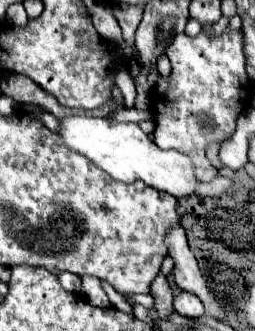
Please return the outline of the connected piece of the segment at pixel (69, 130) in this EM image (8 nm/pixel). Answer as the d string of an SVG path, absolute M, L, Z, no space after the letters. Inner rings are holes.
M70 116L60 120L60 140L78 150L88 160L92 160L98 168L108 172L114 180L120 182L144 182L156 190L164 190L174 198L188 198L196 192L200 180L194 176L192 160L186 154L176 150L162 150L148 138L136 122L112 122L106 118L90 118L90 116Z

